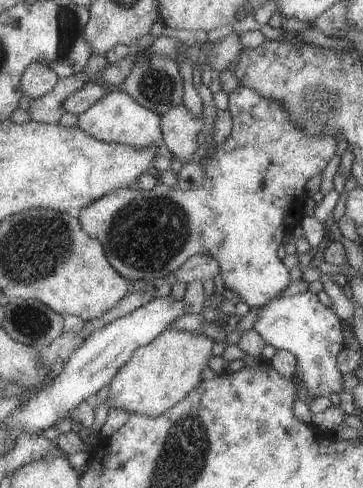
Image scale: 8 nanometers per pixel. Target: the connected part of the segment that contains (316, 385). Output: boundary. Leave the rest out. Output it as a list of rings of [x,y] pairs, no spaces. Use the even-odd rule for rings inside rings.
[[[310,292],[297,295],[278,296],[259,309],[254,329],[265,339],[266,344],[277,350],[286,350],[297,357],[298,369],[295,377],[308,391],[309,401],[316,397],[340,393],[345,383],[345,375],[339,369],[338,356],[343,351],[342,320],[333,307],[325,307],[323,301]]]

